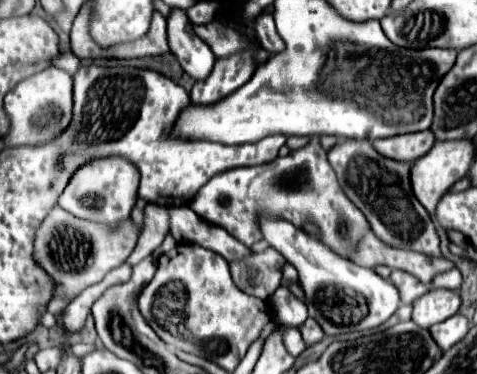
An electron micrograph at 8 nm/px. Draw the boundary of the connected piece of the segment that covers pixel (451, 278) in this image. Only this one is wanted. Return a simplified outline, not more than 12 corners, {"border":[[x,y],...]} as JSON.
{"border":[[451,268],[433,278],[433,288],[457,290],[461,274]]}

